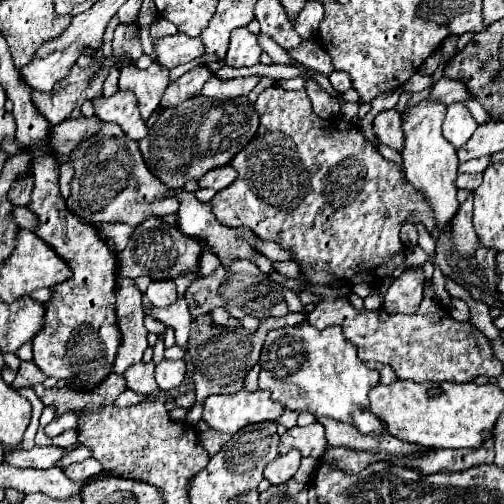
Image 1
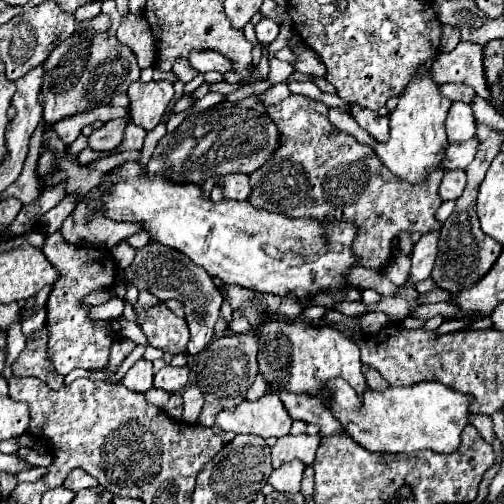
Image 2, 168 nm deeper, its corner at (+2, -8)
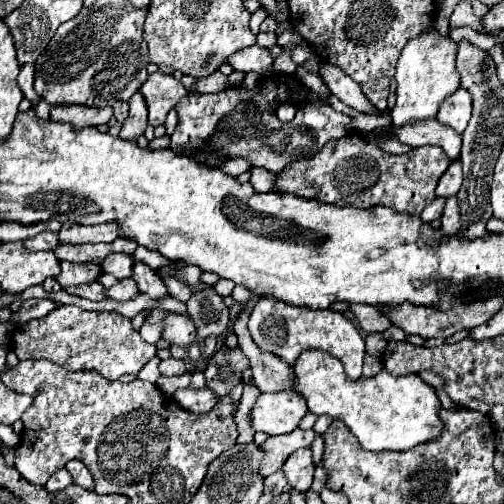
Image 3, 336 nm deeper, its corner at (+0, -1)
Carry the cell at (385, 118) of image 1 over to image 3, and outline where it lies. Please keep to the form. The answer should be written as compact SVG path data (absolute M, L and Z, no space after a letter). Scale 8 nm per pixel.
M321 65L321 79L325 81L327 89L345 105L353 107L359 113L367 115L389 115L389 111L379 111L371 105L371 101L363 95L363 87L357 85L351 77L347 77L341 69L333 69L333 65Z

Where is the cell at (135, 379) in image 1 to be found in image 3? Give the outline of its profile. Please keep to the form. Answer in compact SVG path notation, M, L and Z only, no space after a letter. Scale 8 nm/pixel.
M57 305L45 317L17 325L13 331L13 351L19 359L47 359L67 371L89 369L107 381L115 381L123 373L137 375L157 353L155 345L147 345L139 331L131 327L131 319L105 311L85 311L75 305Z

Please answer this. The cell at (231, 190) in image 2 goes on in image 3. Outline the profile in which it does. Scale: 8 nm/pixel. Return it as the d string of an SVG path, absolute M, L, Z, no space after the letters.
M251 167L251 169L249 169L249 175L251 175L249 183L251 183L253 189L257 189L259 193L267 193L267 191L273 189L275 177L273 177L271 171L267 171L267 169L263 169L263 167Z

